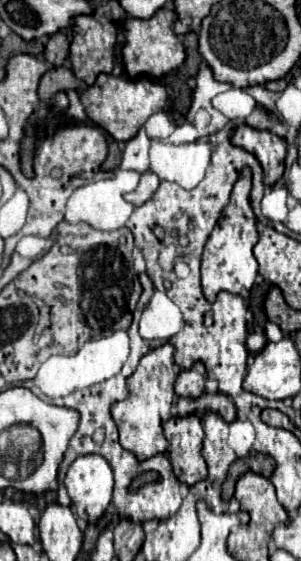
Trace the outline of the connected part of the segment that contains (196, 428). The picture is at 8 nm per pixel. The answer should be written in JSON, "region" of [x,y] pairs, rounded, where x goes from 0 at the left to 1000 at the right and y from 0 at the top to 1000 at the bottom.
{"region":[[[651,740],[591,743],[565,765],[565,822],[591,857],[625,868],[678,857],[691,850],[691,836],[671,815],[671,754]]]}

